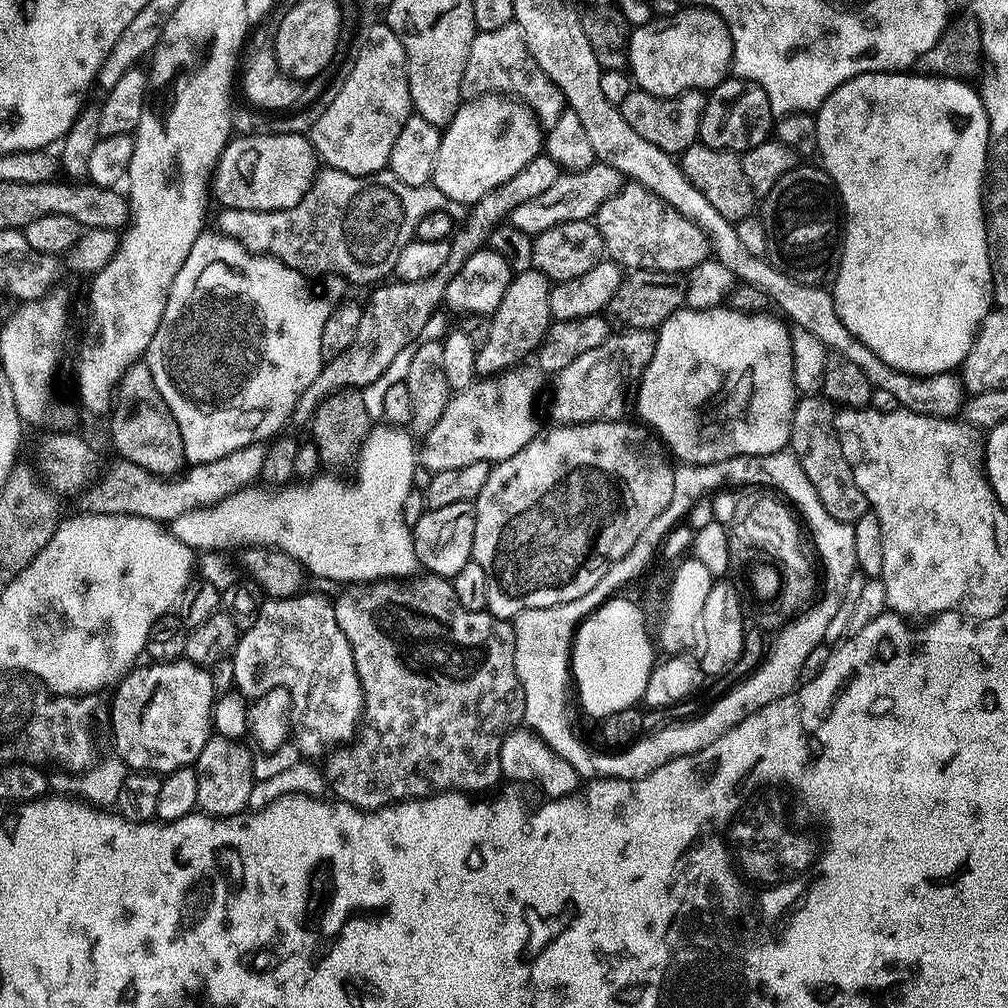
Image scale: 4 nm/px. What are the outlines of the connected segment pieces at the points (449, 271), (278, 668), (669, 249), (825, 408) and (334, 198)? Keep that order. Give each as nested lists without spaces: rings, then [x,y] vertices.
[[[547,154],[535,156],[526,162],[526,166],[522,166],[522,170],[518,170],[518,174],[514,174],[514,178],[506,178],[502,186],[490,190],[490,194],[467,209],[468,217],[464,225],[461,228],[459,225],[450,237],[450,258],[446,258],[446,263],[436,273],[430,274],[430,278],[422,278],[418,282],[396,280],[373,287],[372,297],[368,304],[363,305],[362,322],[358,322],[358,334],[354,334],[354,342],[350,342],[342,354],[327,361],[321,367],[318,378],[314,378],[314,382],[302,390],[296,403],[295,419],[311,421],[318,405],[330,394],[340,392],[343,388],[367,389],[367,384],[374,383],[399,358],[403,348],[411,349],[423,337],[426,322],[430,322],[432,315],[444,304],[446,286],[450,286],[450,278],[462,270],[462,262],[487,245],[490,234],[498,224],[505,223],[511,217],[514,206],[522,206],[522,202],[538,198],[538,194],[546,191],[560,177],[561,171]]]
[[[311,590],[294,596],[277,596],[263,601],[254,626],[239,633],[231,655],[234,662],[235,689],[247,698],[266,694],[266,690],[285,688],[292,699],[292,731],[301,757],[323,757],[335,746],[343,746],[357,735],[362,720],[364,695],[354,666],[354,654],[342,626],[338,626],[335,603]]]
[[[635,182],[625,183],[612,200],[602,202],[594,223],[602,234],[607,259],[624,270],[655,268],[658,272],[686,274],[710,256],[708,235],[695,221]]]
[[[800,396],[792,412],[790,450],[798,458],[802,470],[806,470],[806,478],[810,478],[810,486],[814,486],[822,506],[826,506],[826,514],[838,518],[838,522],[853,525],[870,510],[870,505],[858,482],[854,482],[854,470],[850,470],[846,454],[842,454],[842,442],[838,442],[834,430],[836,414],[837,409],[827,396]]]
[[[325,167],[317,171],[316,180],[302,202],[298,202],[298,206],[273,212],[225,208],[219,213],[221,216],[218,228],[224,235],[237,240],[248,252],[273,256],[309,278],[341,276],[352,284],[376,286],[395,273],[398,254],[402,254],[402,250],[414,239],[418,222],[422,222],[426,214],[443,212],[445,208],[442,190],[435,188],[432,183],[426,186],[406,186],[406,182],[398,182],[398,178],[390,170],[375,172],[369,176],[355,176]]]

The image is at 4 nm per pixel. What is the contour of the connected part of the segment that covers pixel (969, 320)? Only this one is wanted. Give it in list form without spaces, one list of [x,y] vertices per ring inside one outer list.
[[[907,71],[863,72],[846,82],[842,82],[842,86],[838,86],[838,90],[834,90],[824,99],[822,106],[816,109],[814,115],[816,118],[816,152],[821,160],[819,160],[819,163],[822,165],[824,171],[828,173],[828,177],[832,179],[832,183],[836,185],[842,205],[842,216],[846,221],[842,228],[842,247],[839,249],[838,267],[834,272],[836,285],[831,285],[830,288],[836,313],[838,314],[838,318],[842,318],[842,326],[846,326],[846,330],[850,330],[850,334],[854,338],[858,338],[858,342],[870,346],[870,350],[874,350],[874,354],[878,354],[878,358],[882,358],[882,362],[886,362],[903,372],[912,372],[915,376],[929,376],[930,374],[952,372],[959,369],[963,365],[966,354],[974,342],[976,332],[980,328],[980,323],[984,321],[986,314],[993,311],[994,308],[992,298],[992,271],[990,270],[986,226],[984,225],[984,173],[988,171],[988,119],[986,118],[984,104],[980,100],[979,91],[971,83],[963,80],[943,80],[941,76],[922,76],[919,74],[909,74]]]

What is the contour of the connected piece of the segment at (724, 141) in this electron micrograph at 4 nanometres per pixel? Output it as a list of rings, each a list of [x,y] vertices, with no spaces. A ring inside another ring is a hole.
[[[729,78],[707,93],[708,101],[702,110],[699,143],[714,150],[743,154],[770,139],[774,132],[774,113],[770,98],[762,86],[749,80]]]

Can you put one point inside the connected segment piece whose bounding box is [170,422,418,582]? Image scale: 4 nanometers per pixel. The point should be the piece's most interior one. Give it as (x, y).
(355, 532)

